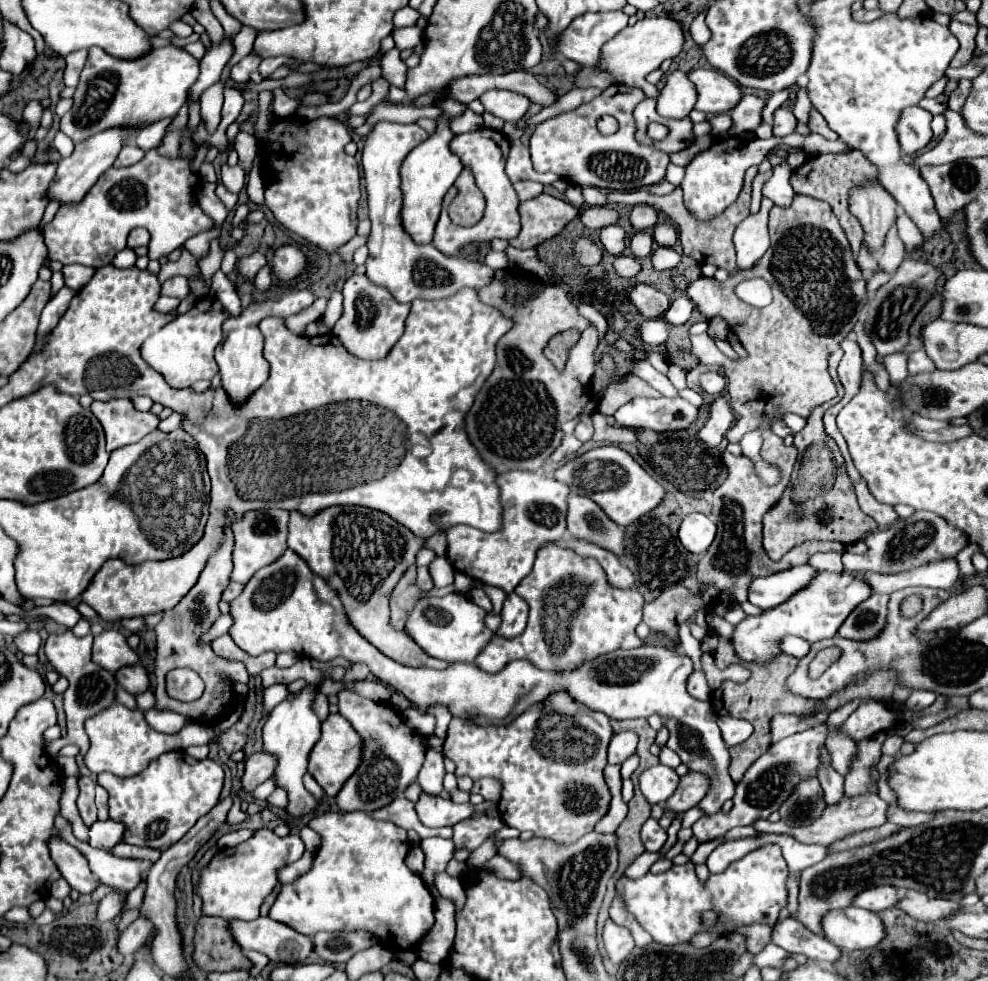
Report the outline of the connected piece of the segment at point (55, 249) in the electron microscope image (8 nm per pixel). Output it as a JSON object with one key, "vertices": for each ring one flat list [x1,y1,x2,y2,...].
{"vertices":[[182,135,178,157,164,157,154,147,142,161,130,167,110,167,80,203,62,205,56,217,44,227,50,259,62,261,64,265,84,263,94,269,110,265,114,255,126,247,126,237,134,227,150,231,150,259,160,259,182,247,186,239,210,231,214,221,194,203,194,195,200,187,200,175,190,167,194,157,194,141]]}

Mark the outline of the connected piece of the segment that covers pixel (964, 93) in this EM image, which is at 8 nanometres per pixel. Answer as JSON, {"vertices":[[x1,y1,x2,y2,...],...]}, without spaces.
{"vertices":[[972,81,960,83,960,85,952,91,952,95,950,95,950,99,948,99,948,107,952,107,952,111,962,113,962,107,964,107,964,101,966,101,970,89,972,89]]}

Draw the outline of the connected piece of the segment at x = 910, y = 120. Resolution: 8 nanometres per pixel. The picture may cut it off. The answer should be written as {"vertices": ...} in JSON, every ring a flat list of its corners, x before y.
{"vertices":[[908,107,908,111,904,111,898,127,900,147,904,155,912,155,930,143,930,139,934,137,930,123,932,113,928,113,922,107]]}

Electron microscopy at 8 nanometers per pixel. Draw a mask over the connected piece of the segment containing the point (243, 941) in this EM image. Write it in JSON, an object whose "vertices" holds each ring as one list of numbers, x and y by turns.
{"vertices":[[258,917,254,921,228,919,228,929,244,951,260,951,274,963,300,963,312,953,310,937,270,917]]}

